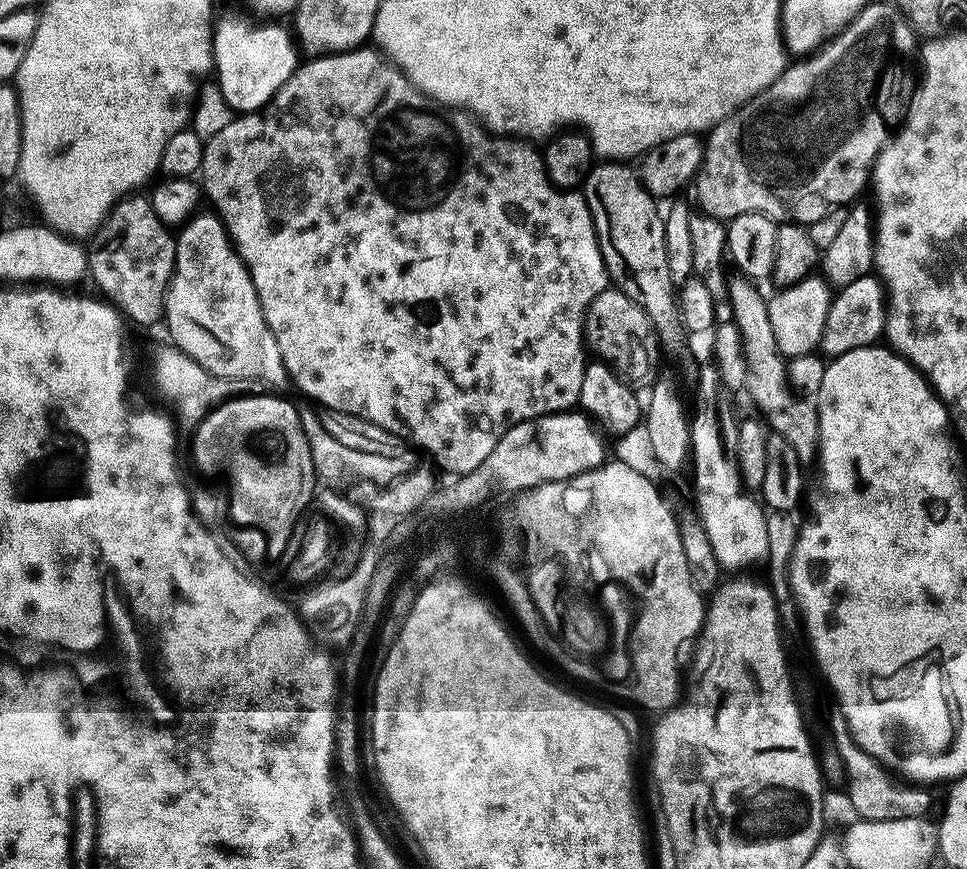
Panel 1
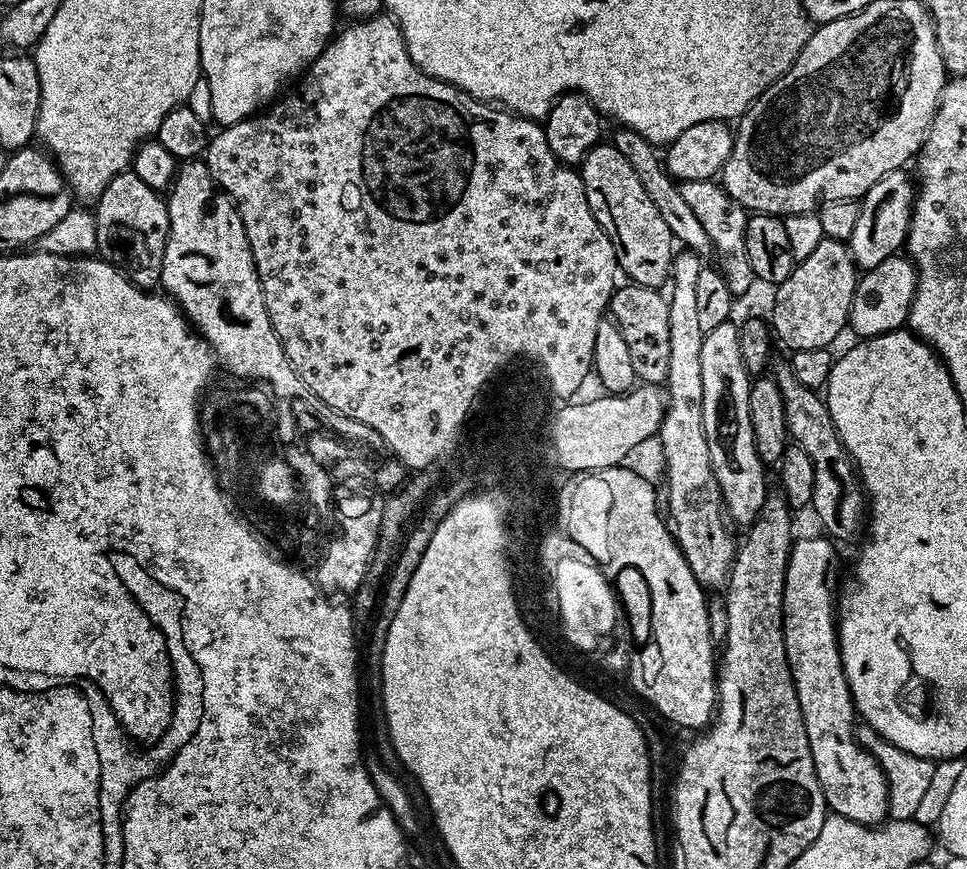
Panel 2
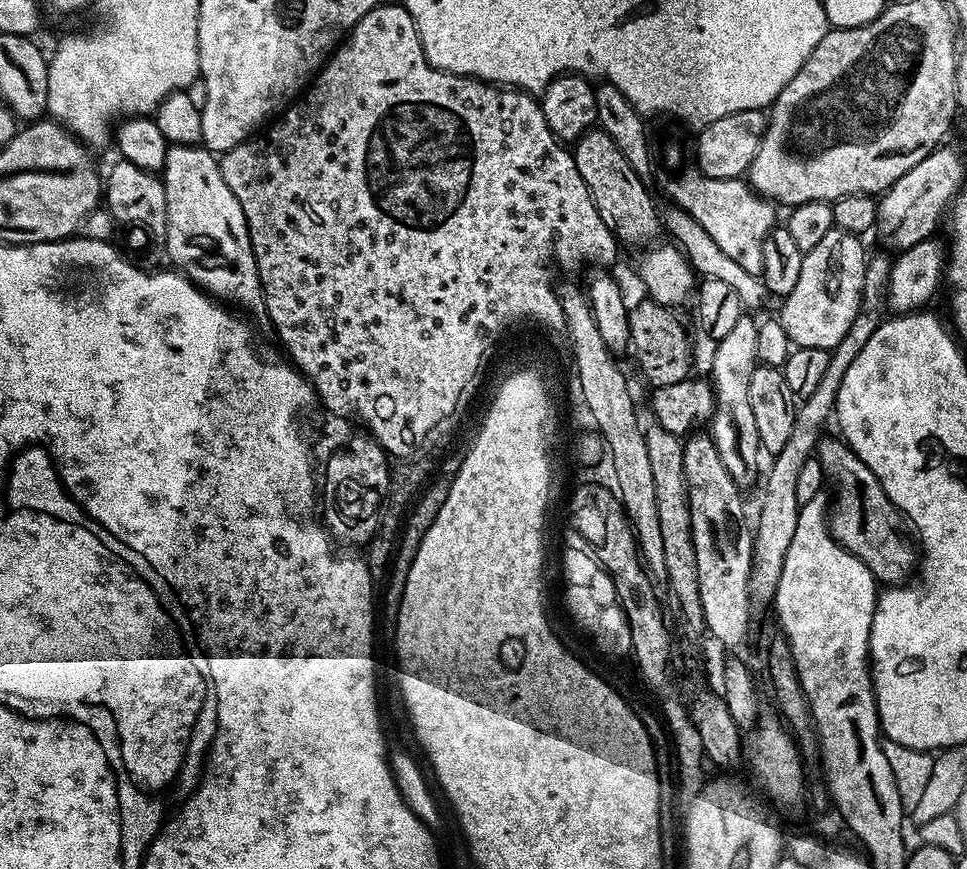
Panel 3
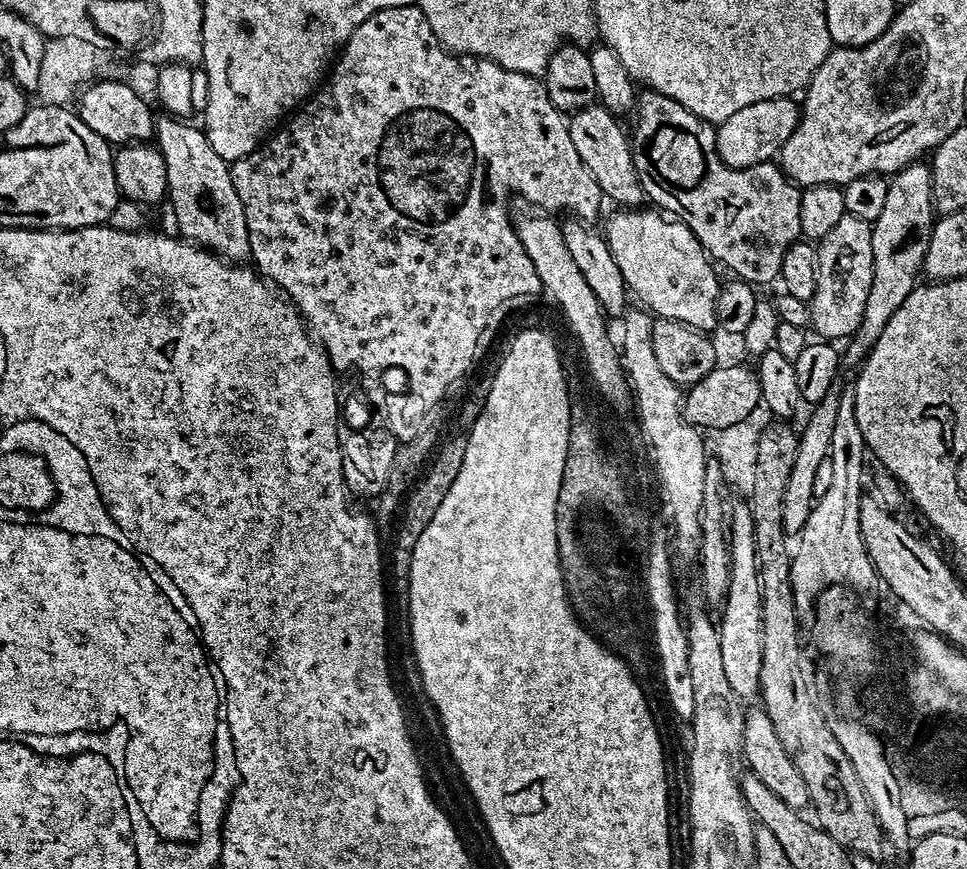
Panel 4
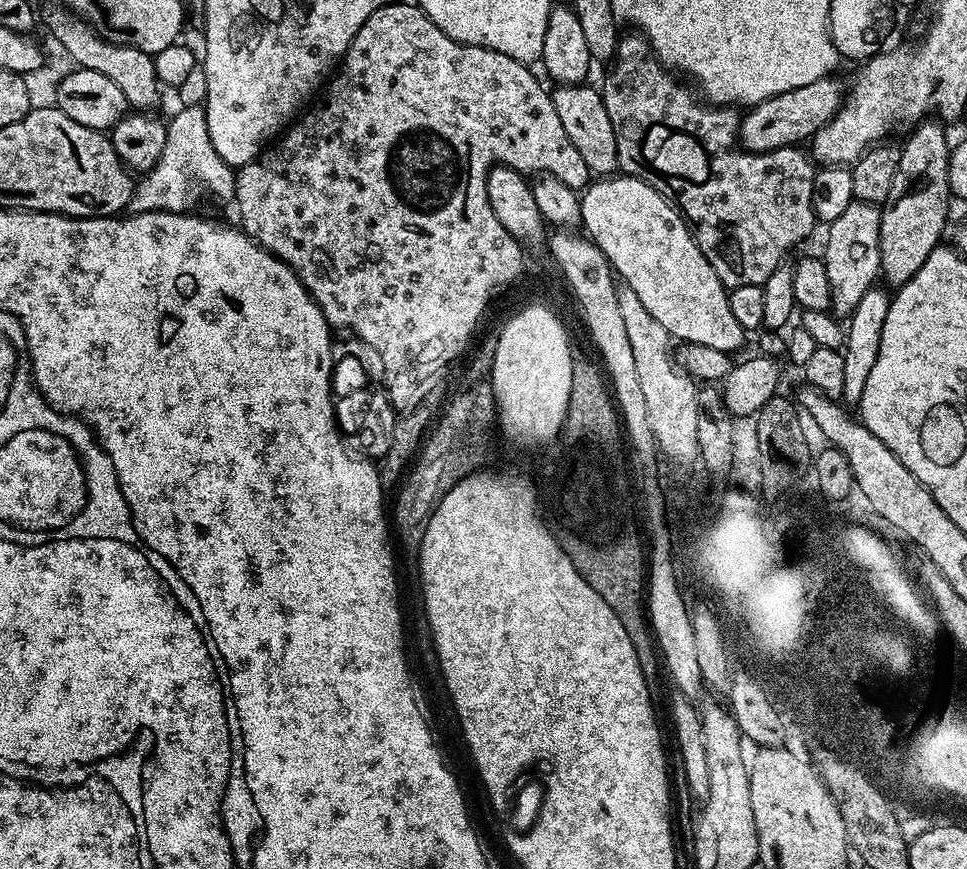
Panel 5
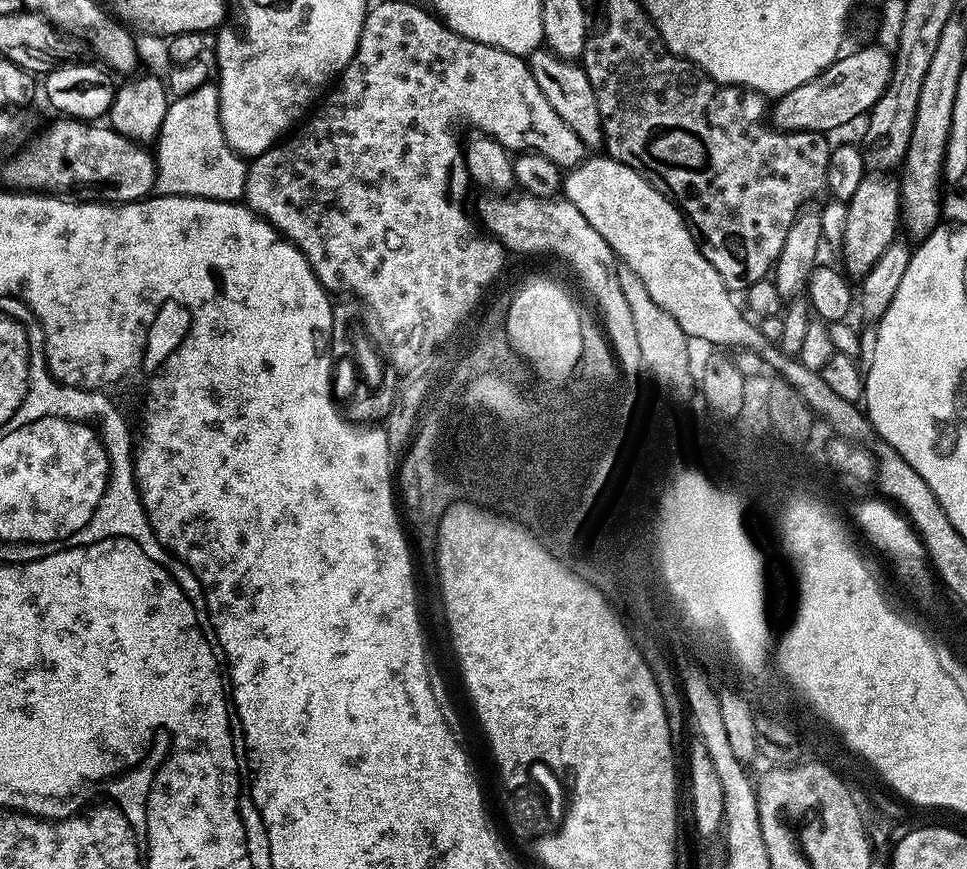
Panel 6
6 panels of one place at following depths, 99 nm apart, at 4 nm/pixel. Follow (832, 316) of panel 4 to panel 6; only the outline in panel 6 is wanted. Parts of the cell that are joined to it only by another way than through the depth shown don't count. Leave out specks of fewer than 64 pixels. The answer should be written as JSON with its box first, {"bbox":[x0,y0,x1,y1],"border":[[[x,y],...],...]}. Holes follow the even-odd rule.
{"bbox":[842,170,902,278],"border":[[[884,170],[869,171],[862,178],[862,186],[858,186],[858,190],[854,190],[854,194],[846,202],[846,207],[848,213],[842,237],[845,264],[843,267],[853,277],[856,275],[856,278],[860,278],[870,270],[870,266],[874,266],[874,262],[878,262],[882,250],[886,250],[886,246],[890,246],[893,240],[897,239],[898,229],[902,224],[899,179]]]}

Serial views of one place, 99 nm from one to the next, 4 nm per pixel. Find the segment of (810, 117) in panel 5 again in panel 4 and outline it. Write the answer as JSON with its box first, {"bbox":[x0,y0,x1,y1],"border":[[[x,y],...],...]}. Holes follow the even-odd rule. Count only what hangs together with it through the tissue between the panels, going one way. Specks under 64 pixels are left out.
{"bbox":[716,96,798,168],"border":[[[779,96],[773,100],[754,102],[754,106],[742,106],[742,110],[730,114],[730,118],[716,128],[716,152],[720,161],[728,168],[749,168],[755,164],[769,163],[796,129],[798,104],[794,101]]]}

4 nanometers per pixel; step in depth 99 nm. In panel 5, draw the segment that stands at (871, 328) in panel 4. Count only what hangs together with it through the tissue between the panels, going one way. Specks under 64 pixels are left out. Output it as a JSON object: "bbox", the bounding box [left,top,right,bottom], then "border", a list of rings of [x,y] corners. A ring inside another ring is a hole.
{"bbox":[880,118,950,286],"border":[[[928,118],[907,133],[908,141],[900,148],[898,170],[890,194],[880,208],[880,276],[888,286],[910,282],[922,262],[941,243],[940,235],[948,224],[948,154],[950,143],[944,133],[945,125]]]}

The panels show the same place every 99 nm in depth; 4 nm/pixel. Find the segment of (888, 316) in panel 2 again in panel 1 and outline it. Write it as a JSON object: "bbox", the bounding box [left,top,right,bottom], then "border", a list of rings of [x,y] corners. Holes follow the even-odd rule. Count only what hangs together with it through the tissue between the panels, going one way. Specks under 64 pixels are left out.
{"bbox":[819,274,888,357],"border":[[[869,274],[850,282],[850,286],[839,289],[832,297],[832,305],[826,316],[826,326],[822,330],[819,351],[825,357],[841,356],[850,350],[870,348],[876,339],[884,336],[888,321],[888,301],[886,289],[875,275]]]}

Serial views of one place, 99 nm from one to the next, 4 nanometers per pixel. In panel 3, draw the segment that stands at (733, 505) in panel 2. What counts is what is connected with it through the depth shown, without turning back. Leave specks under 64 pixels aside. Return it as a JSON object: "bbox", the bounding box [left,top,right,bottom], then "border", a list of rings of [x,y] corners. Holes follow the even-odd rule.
{"bbox":[710,314,762,486],"border":[[[745,314],[738,318],[737,324],[730,329],[726,338],[715,341],[712,352],[712,376],[710,383],[715,392],[716,407],[710,419],[710,435],[716,443],[722,464],[729,471],[730,477],[739,486],[752,484],[756,480],[756,455],[761,455],[762,449],[758,438],[758,425],[754,423],[754,413],[750,411],[750,374],[758,367],[756,355],[758,354],[758,323],[751,320],[751,315]]]}

